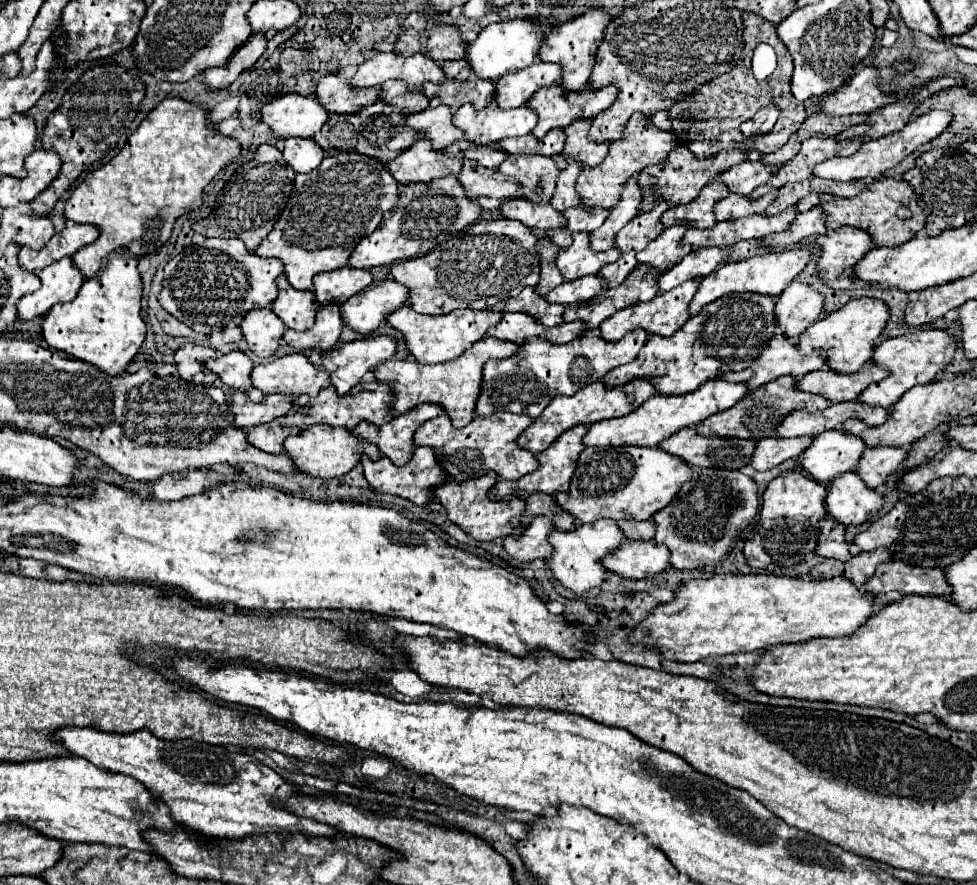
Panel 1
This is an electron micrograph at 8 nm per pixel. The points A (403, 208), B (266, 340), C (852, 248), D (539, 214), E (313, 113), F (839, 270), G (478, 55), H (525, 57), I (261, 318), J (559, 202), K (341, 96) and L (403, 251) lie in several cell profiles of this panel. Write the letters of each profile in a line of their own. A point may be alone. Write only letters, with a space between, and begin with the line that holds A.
A L
B I
C F
D
E
G H
J
K

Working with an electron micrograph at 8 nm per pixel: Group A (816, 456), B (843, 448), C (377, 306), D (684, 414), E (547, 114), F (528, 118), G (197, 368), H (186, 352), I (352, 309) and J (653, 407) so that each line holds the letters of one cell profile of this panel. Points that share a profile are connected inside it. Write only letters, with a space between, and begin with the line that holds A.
A B
C I
D J
E
F
G H

